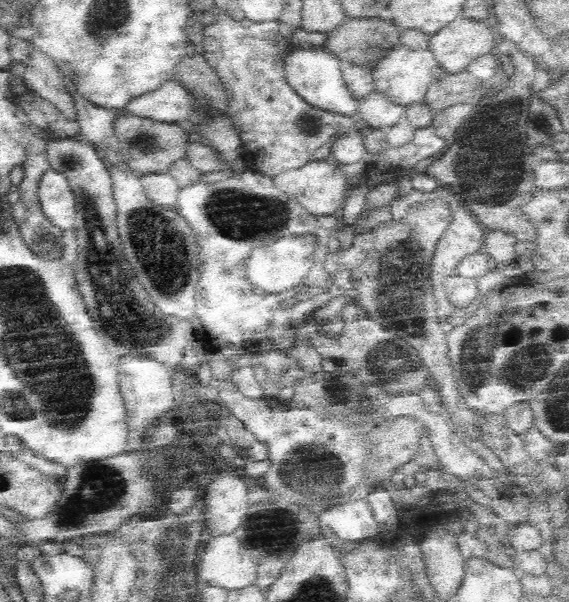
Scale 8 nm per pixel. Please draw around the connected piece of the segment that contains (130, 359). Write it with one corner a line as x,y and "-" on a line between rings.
127,354
121,358
119,366
119,388
127,411
127,452
145,448
145,434
151,424
155,424
165,412
173,408
174,393
172,392
169,366
161,364
153,358
145,358
141,354

